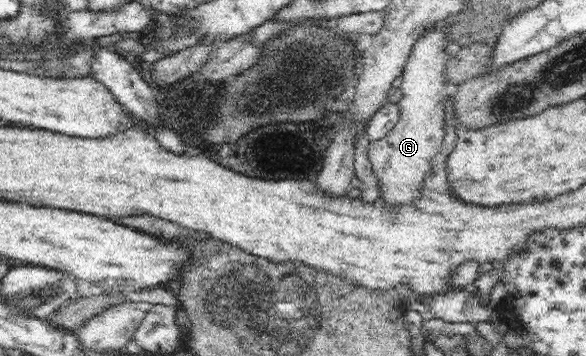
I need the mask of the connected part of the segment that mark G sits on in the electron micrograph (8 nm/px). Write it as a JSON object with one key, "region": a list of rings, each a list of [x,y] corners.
{"region":[[[433,28],[418,40],[403,71],[400,88],[403,98],[401,119],[397,125],[379,142],[371,141],[368,156],[373,171],[379,179],[382,197],[392,204],[410,202],[418,196],[418,186],[429,174],[432,157],[442,146],[444,136],[444,111],[447,101],[447,80],[444,70],[447,60],[443,47],[446,37],[438,28]]]}

